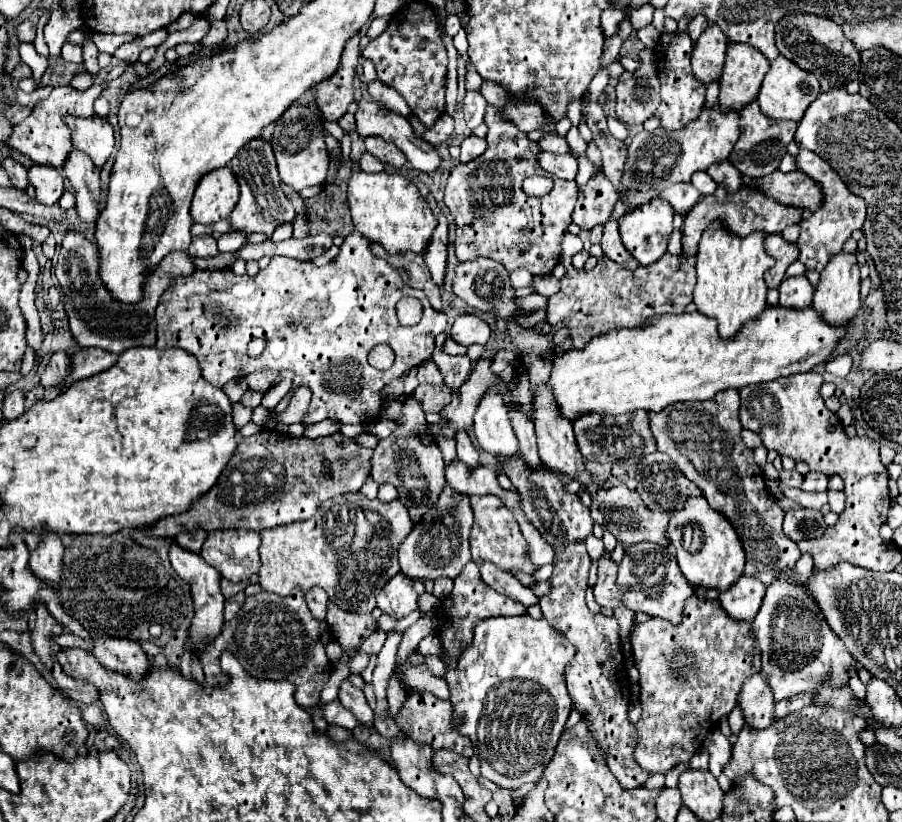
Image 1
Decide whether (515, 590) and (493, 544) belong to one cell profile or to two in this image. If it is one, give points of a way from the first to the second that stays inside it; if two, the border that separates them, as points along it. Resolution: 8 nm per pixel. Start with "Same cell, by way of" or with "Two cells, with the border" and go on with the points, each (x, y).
Two cells, with the border (480, 567), (486, 562), (491, 562), (491, 565), (498, 567), (501, 571), (515, 575)

